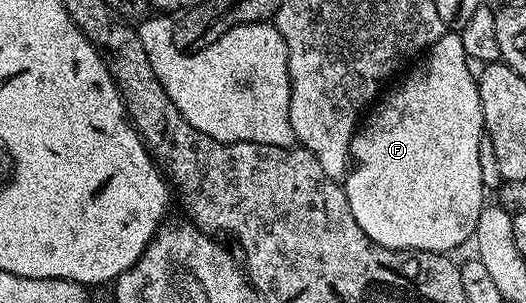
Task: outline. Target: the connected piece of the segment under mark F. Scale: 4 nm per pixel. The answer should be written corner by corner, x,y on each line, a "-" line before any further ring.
444,31
442,38
419,62
391,93
388,91
366,113
360,123
351,140
354,167
345,177
345,191
357,226
361,226
373,242
386,248
447,254
452,251
450,248
459,248
474,237
478,215
485,205
479,157
481,138
485,134
481,98
458,31

